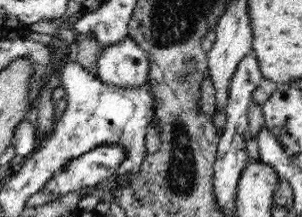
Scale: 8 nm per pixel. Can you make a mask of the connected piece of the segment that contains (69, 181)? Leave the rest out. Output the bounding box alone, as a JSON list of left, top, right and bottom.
[45,145,128,195]

